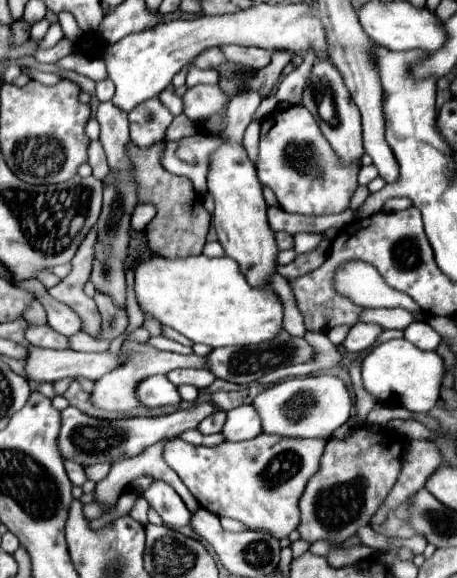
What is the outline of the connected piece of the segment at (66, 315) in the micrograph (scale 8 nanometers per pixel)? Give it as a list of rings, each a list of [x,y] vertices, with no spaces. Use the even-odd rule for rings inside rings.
[[[26,281],[26,283],[20,283],[18,287],[30,289],[30,291],[36,291],[38,293],[38,301],[44,305],[44,309],[48,313],[48,325],[52,329],[56,329],[58,333],[62,333],[66,337],[72,337],[72,335],[76,335],[76,333],[82,331],[80,317],[68,305],[52,299],[46,293],[46,287],[40,281]]]

